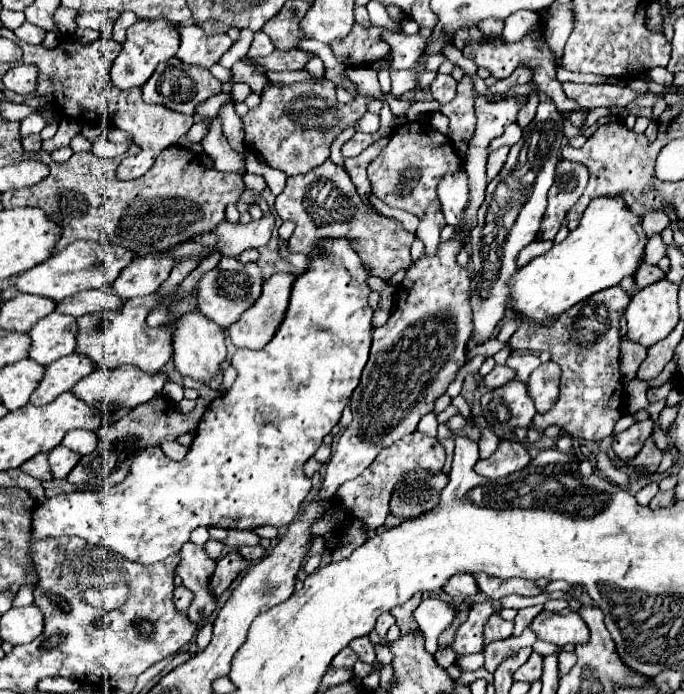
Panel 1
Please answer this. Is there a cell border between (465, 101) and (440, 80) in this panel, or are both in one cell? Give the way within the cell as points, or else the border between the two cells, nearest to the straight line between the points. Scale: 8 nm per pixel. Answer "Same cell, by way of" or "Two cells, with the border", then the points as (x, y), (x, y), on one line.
Two cells, with the border (442, 106), (446, 106), (446, 104), (449, 104), (451, 101), (453, 101), (453, 99), (455, 99), (458, 82)

